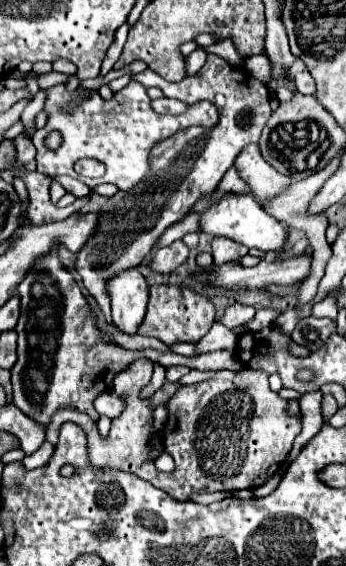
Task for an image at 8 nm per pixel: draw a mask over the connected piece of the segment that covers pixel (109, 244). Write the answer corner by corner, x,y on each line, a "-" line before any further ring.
213,53
207,55
207,63
195,75
179,83
165,81
161,75
149,69
139,75
133,75
133,79
137,79
145,87
159,87
165,93
165,97
181,99
187,105
193,105
201,99
215,103
215,107
219,109
219,125
203,133
195,133
201,129
181,131
153,149
151,173
145,177
147,181
143,181
147,183
147,203
145,203
145,193
141,201
141,197
137,197
137,193
133,195
133,191
131,193
117,191
117,195
111,197
111,201
101,209
95,235
79,251
75,267
81,273
89,293
101,305
107,321
111,319
109,317
111,307
105,291
105,281
113,277
117,271
137,267
143,261
143,257
151,253
155,239
169,225
183,219
199,197
211,193
219,185
221,177
233,165
237,155
249,143
259,143
265,121
269,121
273,113
269,105
269,89
249,71
233,67
225,59

